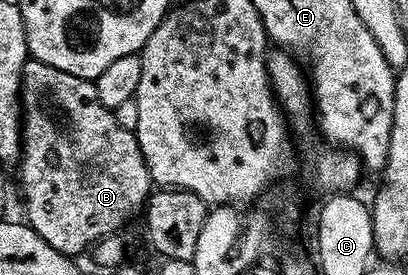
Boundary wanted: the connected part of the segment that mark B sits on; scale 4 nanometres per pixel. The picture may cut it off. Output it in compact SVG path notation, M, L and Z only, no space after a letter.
M29 58L27 65L24 66L22 73L22 81L20 82L20 102L22 104L22 130L24 132L24 146L22 154L18 160L18 168L20 167L20 191L24 194L24 211L26 222L29 227L33 227L38 233L38 237L42 237L42 241L46 241L54 249L58 249L62 254L69 257L79 256L79 251L87 252L93 244L104 239L107 235L114 235L123 232L123 227L131 221L132 218L139 216L143 212L150 192L153 190L154 184L146 161L142 157L142 149L136 140L135 130L123 127L116 120L117 116L106 105L102 105L102 101L98 101L98 89L95 82L82 77L74 77L74 73L62 73L62 69L54 69L54 65L46 65L42 61Z

